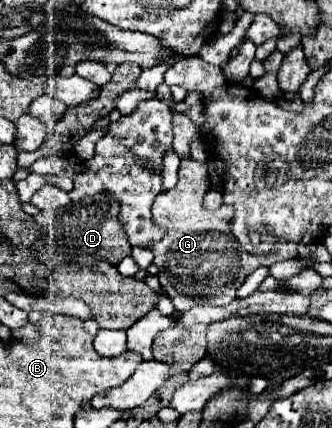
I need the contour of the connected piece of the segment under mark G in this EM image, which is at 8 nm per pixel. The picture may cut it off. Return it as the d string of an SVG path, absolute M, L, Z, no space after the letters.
M173 113L173 131L173 147L181 159L179 181L153 203L155 223L167 227L165 237L151 245L155 255L153 263L159 269L161 287L167 291L177 311L187 311L197 305L229 305L249 273L257 267L271 267L277 261L293 259L297 255L297 245L291 241L277 241L275 247L263 255L243 251L229 233L231 229L225 225L225 221L231 221L231 211L225 209L225 205L217 211L207 211L203 207L203 197L211 189L207 163L189 157L189 145L199 139L199 127L187 115Z

